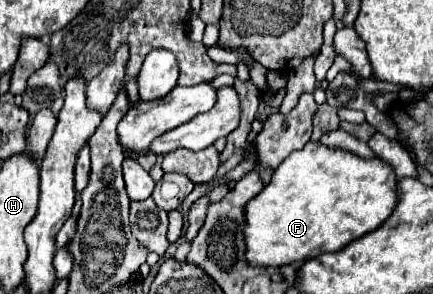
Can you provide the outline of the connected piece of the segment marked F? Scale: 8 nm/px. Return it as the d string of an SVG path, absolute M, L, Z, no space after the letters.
M308 142L302 150L292 152L272 174L272 180L268 182L268 186L264 186L264 190L260 194L256 194L248 204L246 204L246 224L244 224L244 246L246 246L246 262L250 266L284 266L284 264L294 264L294 262L304 262L320 252L336 252L340 248L344 248L346 244L350 244L352 240L376 230L394 210L396 206L396 174L392 170L392 166L388 166L386 162L382 162L380 158L372 158L372 160L364 160L356 154L344 152L344 150L334 150L328 148L320 142Z

